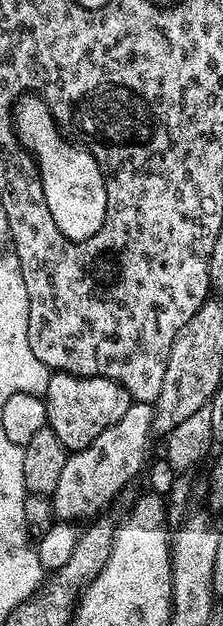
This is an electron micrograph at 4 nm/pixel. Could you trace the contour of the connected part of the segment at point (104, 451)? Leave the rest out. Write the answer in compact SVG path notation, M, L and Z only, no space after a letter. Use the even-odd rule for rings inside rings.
M136 401L125 415L121 415L121 419L117 419L117 423L113 423L113 427L101 431L89 447L76 449L68 456L61 479L54 493L50 494L51 505L60 522L79 523L82 517L94 518L141 469L144 470L149 461L147 452L153 442L152 419L152 406L145 401Z

